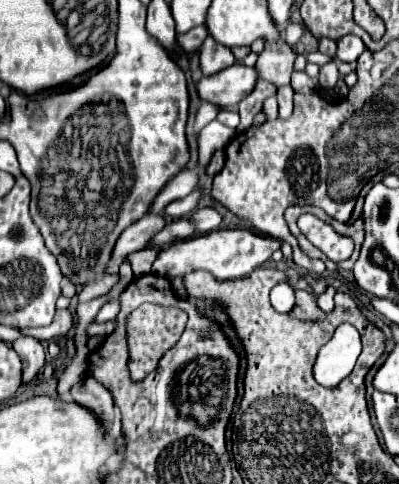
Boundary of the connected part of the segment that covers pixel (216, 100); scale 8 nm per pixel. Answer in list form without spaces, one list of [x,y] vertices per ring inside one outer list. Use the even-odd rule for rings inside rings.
[[[232,65],[212,77],[202,77],[196,83],[196,89],[202,101],[236,111],[238,101],[252,93],[252,87],[256,87],[258,79],[260,73],[256,67]]]

